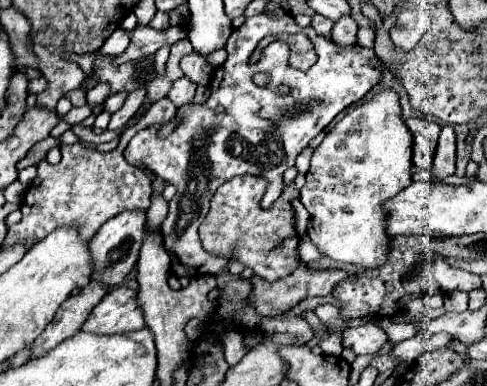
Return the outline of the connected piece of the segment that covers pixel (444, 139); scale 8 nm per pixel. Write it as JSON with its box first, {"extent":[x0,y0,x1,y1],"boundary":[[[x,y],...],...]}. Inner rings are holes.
{"extent":[432,125,456,179],"boundary":[[[446,125],[442,127],[442,133],[440,133],[432,175],[436,179],[444,179],[454,175],[454,171],[456,171],[456,135],[454,135],[454,129]]]}

